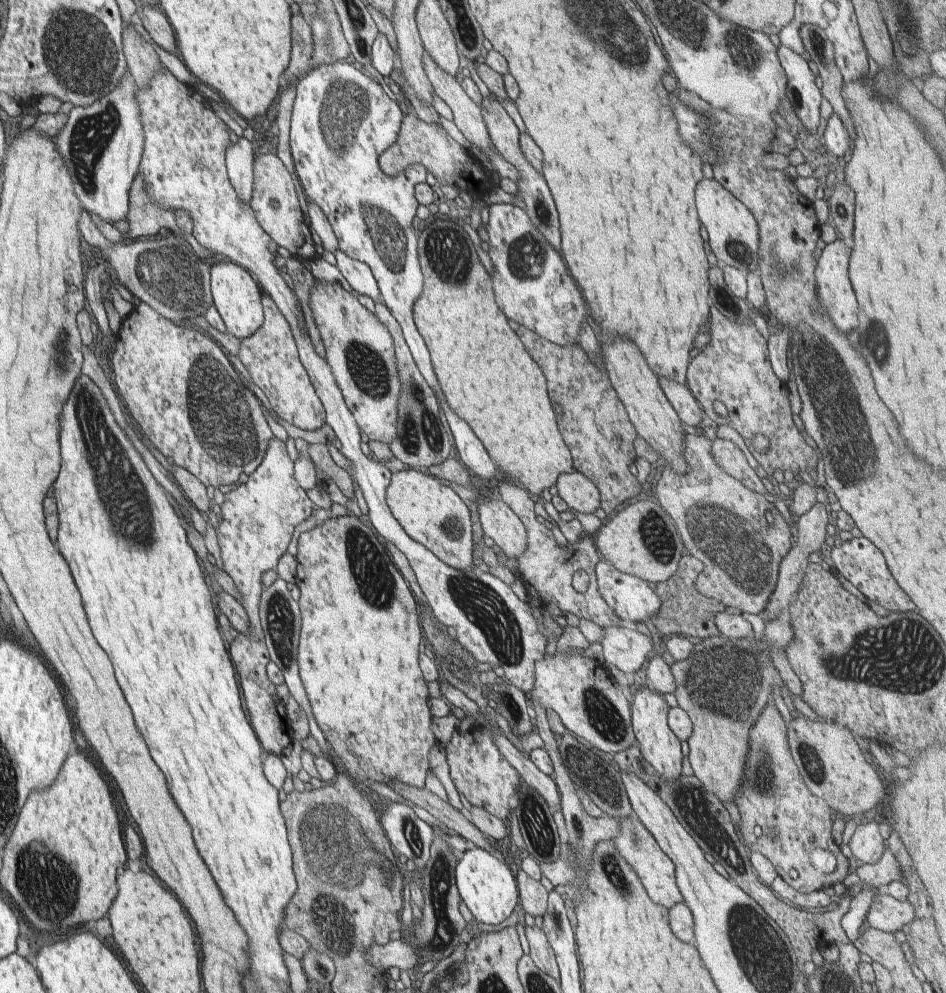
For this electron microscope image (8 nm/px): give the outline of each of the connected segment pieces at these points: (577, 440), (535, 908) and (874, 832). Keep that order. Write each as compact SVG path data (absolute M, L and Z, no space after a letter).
M514 325L514 331L522 340L526 351L544 371L551 403L560 405L562 414L557 414L557 425L564 442L570 449L575 470L586 475L598 487L601 500L600 507L610 516L618 508L618 504L622 504L628 498L640 494L644 486L641 486L636 476L630 473L630 464L634 463L637 456L634 440L636 440L638 434L631 423L625 406L610 382L607 371L604 370L604 362L602 362L602 368L598 368L579 344L557 345L522 325Z
M516 869L515 877L522 908L534 917L544 916L548 906L548 890L541 881L531 878L522 870Z
M880 819L867 824L860 823L848 843L853 856L866 865L877 865L888 849L884 845L885 839L880 835L879 825Z

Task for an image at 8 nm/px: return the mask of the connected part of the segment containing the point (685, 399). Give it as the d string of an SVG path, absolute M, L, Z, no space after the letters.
M664 377L659 378L659 383L685 429L687 431L698 430L698 424L701 422L704 412L702 412L701 404L689 389L688 383L679 383Z

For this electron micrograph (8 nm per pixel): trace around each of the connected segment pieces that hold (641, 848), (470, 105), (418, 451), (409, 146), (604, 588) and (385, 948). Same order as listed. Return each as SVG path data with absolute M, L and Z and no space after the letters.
M634 816L626 819L618 819L619 832L614 838L617 851L626 859L633 871L640 877L648 896L658 905L664 905L671 909L674 905L682 903L681 895L675 877L675 864L666 856L656 839L648 832L648 829Z
M424 53L423 57L423 67L431 85L433 86L433 92L435 92L448 106L450 110L453 112L454 122L458 127L458 130L466 137L466 140L470 142L470 144L477 146L482 150L486 156L492 161L492 166L494 171L498 172L500 177L510 178L514 183L520 183L520 177L518 169L510 164L504 157L502 157L496 150L494 150L491 143L491 136L489 135L486 123L484 122L481 106L476 104L462 88L462 85L458 83L455 76L449 75L448 72L443 71L436 61L428 54Z
M380 302L375 303L375 315L392 335L395 346L395 361L401 382L398 401L397 435L392 439L389 448L394 457L413 469L428 470L432 465L442 464L451 455L456 454L453 436L450 434L445 412L441 408L432 387L419 371L409 346L403 337L403 330L392 316L388 307Z
M410 107L405 111L401 129L398 133L397 141L386 151L379 156L379 166L384 174L389 177L395 177L409 166L419 164L426 168L427 172L432 172L434 178L441 186L448 186L458 190L466 191L474 199L482 199L485 193L496 188L491 178L486 174L482 164L469 152L464 146L460 145L450 134L442 128L440 124L427 123L423 121L418 115L414 107Z
M601 560L596 566L597 583L599 593L604 597L606 604L625 622L627 625L634 625L637 622L648 622L658 612L661 600L656 591L652 590L646 581L637 576L623 573L612 564Z
M390 940L385 945L372 944L372 948L365 953L365 959L368 960L377 971L385 972L388 975L388 968L396 966L400 970L417 968L417 954L412 950L408 942Z

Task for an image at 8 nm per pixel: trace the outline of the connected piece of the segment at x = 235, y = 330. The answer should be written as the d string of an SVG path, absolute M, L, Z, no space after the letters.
M212 261L210 267L213 304L225 322L227 332L240 339L254 334L264 320L262 288L258 287L247 269L232 261Z

